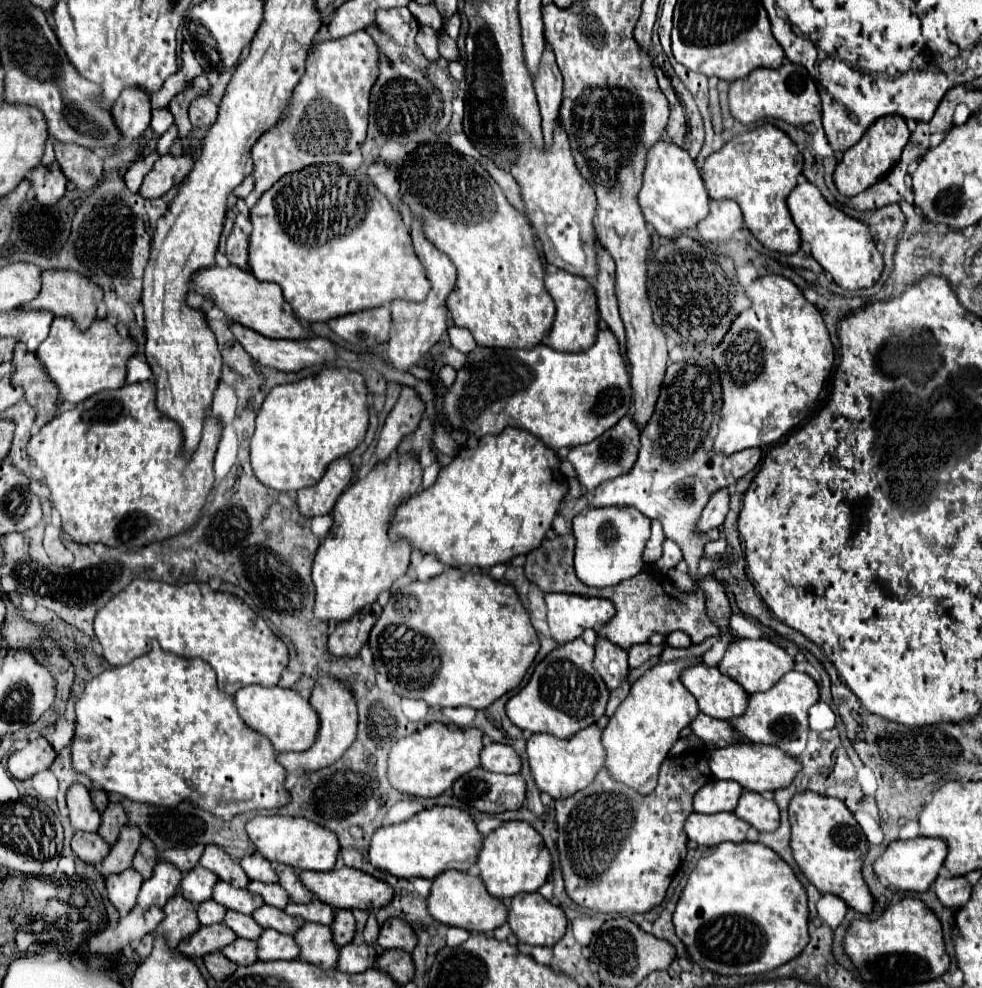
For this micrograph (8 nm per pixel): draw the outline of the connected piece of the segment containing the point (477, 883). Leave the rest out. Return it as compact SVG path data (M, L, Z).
M444 871L434 879L430 897L428 897L428 911L436 921L452 925L452 927L462 927L472 933L490 933L496 927L504 925L508 919L508 907L504 901L492 897L486 893L486 887L478 875L470 875L466 871Z

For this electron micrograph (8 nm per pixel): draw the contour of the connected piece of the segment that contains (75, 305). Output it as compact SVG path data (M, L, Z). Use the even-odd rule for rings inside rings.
M48 269L42 273L42 291L38 293L36 299L32 299L30 303L24 305L24 309L48 309L54 313L54 317L66 317L72 315L72 319L86 329L94 317L96 317L96 309L98 303L102 301L102 287L92 283L88 277L84 277L78 271L62 271L62 269Z

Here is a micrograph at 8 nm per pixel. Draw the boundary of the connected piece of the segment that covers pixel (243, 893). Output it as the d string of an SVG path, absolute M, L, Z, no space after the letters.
M218 881L214 887L214 901L222 903L224 907L232 911L240 911L244 915L252 915L258 907L264 905L262 897L256 893L250 893L248 889L236 889L224 881Z

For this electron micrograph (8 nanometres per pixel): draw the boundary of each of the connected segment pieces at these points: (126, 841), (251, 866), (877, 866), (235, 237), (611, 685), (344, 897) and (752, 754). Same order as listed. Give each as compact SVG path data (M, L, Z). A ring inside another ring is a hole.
M124 825L116 845L112 845L108 857L104 857L100 873L108 877L112 873L122 873L124 869L132 867L132 857L140 845L140 839L142 839L142 833L136 825Z
M258 853L244 857L240 861L240 867L246 871L246 875L250 879L256 879L256 881L262 881L262 883L278 883L278 877L276 877L276 871L272 869L272 863Z
M916 837L916 839L906 839L906 841L898 839L898 841L892 841L888 849L880 855L880 859L874 863L874 871L878 879L886 881L898 891L922 893L938 877L938 871L946 855L948 855L948 843L940 837Z
M234 225L226 241L226 257L232 265L240 269L248 269L248 237L242 233L238 225Z
M600 635L596 639L594 649L596 649L594 669L604 679L608 689L614 691L622 683L624 675L628 673L628 653L622 647L614 645L610 639Z
M342 867L342 869L332 869L332 871L326 871L326 873L318 873L318 871L302 871L300 873L300 879L302 883L324 903L336 907L336 909L364 909L364 911L376 911L384 905L388 905L392 901L392 895L394 895L394 889L360 871L360 869L354 869L354 867ZM342 903L342 907L340 907Z
M744 741L712 751L712 757L708 763L716 779L734 779L744 789L758 791L758 793L778 791L788 787L802 767L798 759L790 757L786 751L782 751L776 745L758 745L758 743L744 743Z

